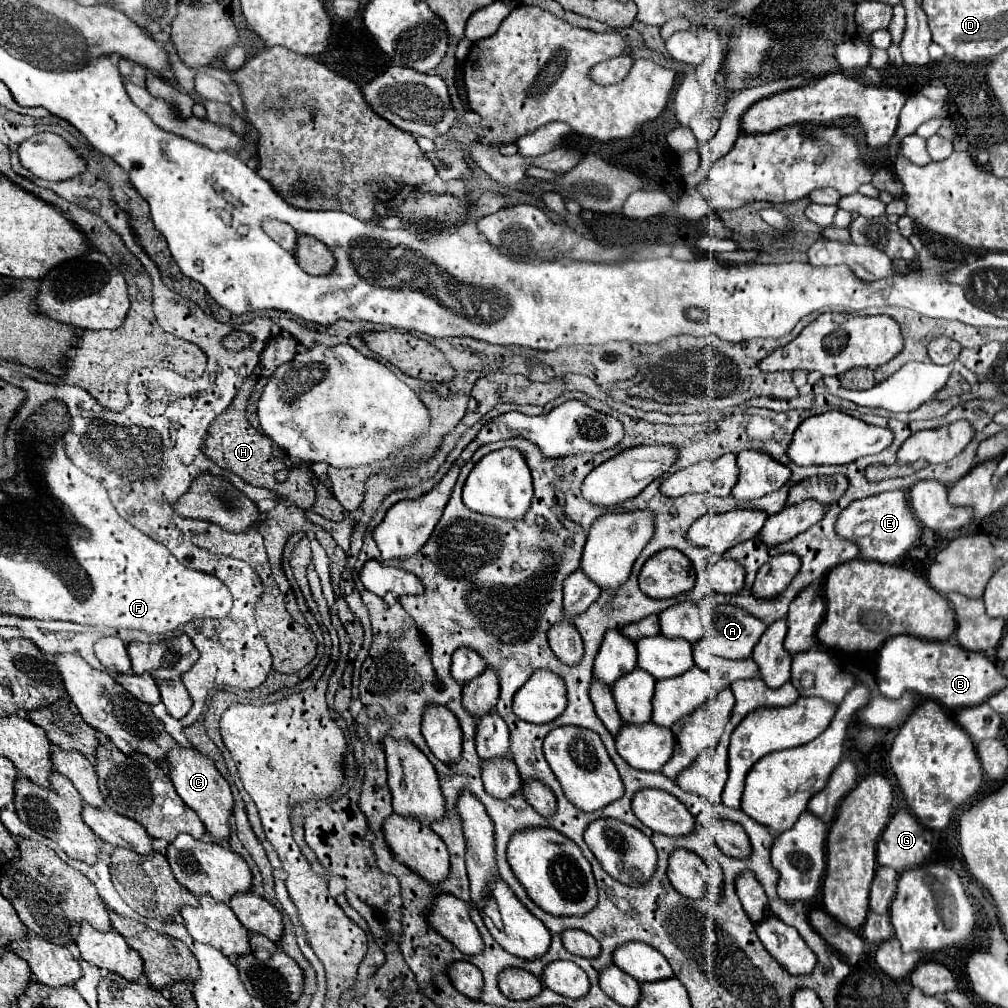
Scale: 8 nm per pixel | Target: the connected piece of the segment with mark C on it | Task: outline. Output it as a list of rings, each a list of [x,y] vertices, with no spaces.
[[[177,747],[169,753],[169,757],[171,757],[169,775],[171,775],[171,781],[173,781],[179,797],[185,801],[187,807],[191,807],[199,815],[199,819],[203,821],[207,833],[211,833],[215,843],[227,843],[227,839],[231,835],[229,815],[233,813],[233,795],[231,795],[229,783],[219,775],[213,761],[205,753]]]

